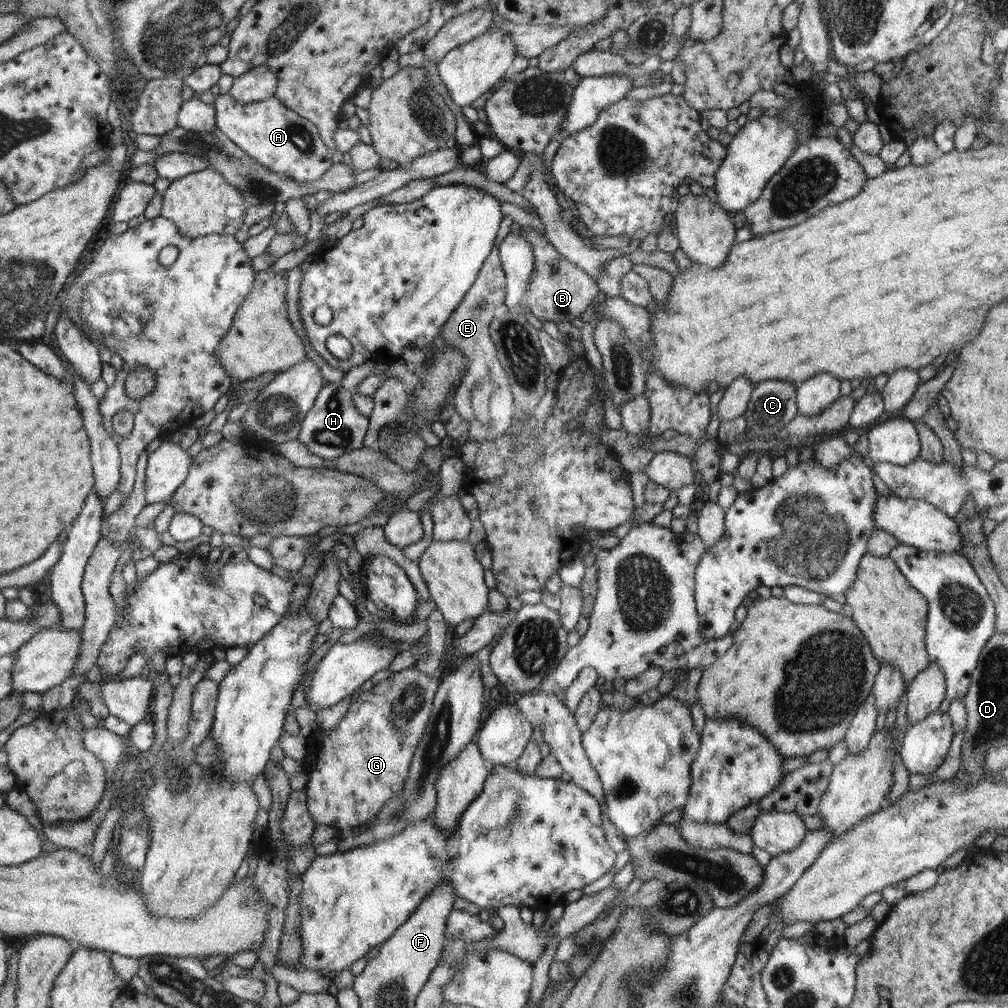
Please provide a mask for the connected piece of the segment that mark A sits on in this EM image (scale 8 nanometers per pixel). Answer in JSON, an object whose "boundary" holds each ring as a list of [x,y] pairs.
{"boundary":[[[228,93],[217,94],[213,107],[215,126],[248,156],[272,172],[305,183],[318,180],[333,165],[333,152],[324,144],[316,126],[284,106],[275,96],[243,105]]]}

